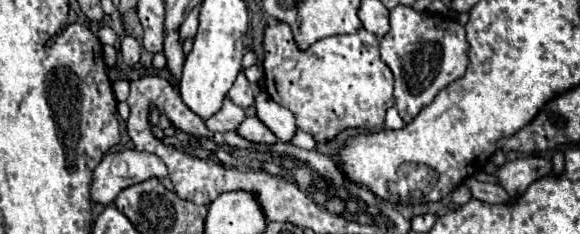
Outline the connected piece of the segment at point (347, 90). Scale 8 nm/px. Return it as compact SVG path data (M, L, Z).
M277 22L275 26L265 28L263 50L265 50L263 68L267 92L271 94L273 100L291 110L297 120L297 128L311 134L317 142L331 140L345 128L365 128L365 130L383 128L385 112L395 104L393 74L379 56L379 38L375 34L367 32L365 28L359 28L349 36L323 38L311 44L307 50L299 50L293 40L291 28L285 22Z

